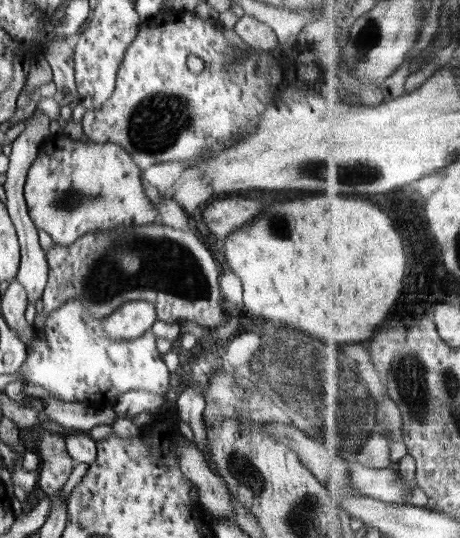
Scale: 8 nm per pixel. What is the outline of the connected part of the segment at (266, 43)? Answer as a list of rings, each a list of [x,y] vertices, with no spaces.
[[[242,16],[233,29],[253,49],[262,49],[270,52],[278,42],[274,30],[260,22],[260,20],[256,20],[254,16]]]

